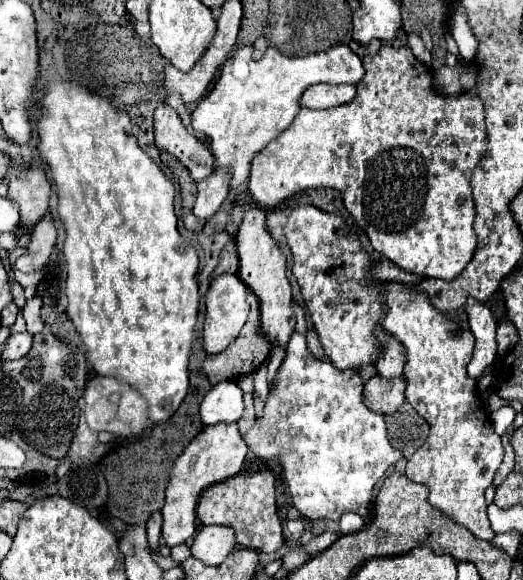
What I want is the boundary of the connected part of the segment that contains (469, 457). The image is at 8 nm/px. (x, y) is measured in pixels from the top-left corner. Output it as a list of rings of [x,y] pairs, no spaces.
[[[388,281],[384,283],[384,293],[380,295],[380,301],[386,303],[386,313],[380,319],[380,325],[384,331],[388,331],[394,339],[398,339],[406,349],[406,365],[404,365],[404,377],[408,379],[406,387],[406,401],[414,405],[414,409],[428,421],[430,435],[426,443],[416,449],[416,453],[408,459],[406,465],[406,477],[422,483],[428,487],[428,503],[442,513],[446,513],[456,523],[468,527],[476,537],[492,539],[496,533],[490,529],[488,517],[486,517],[486,501],[484,491],[492,485],[494,473],[498,471],[502,463],[502,443],[500,435],[494,433],[494,427],[490,425],[490,417],[482,407],[482,401],[476,393],[476,379],[472,379],[466,373],[466,365],[472,359],[474,351],[474,335],[470,331],[460,329],[452,319],[448,319],[444,313],[440,313],[426,293],[414,291],[404,283]]]

